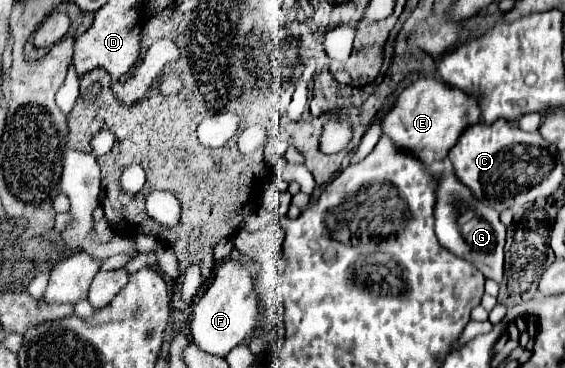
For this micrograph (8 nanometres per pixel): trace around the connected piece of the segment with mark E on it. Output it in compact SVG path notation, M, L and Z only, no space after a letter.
M422 77L408 85L396 99L394 107L382 115L380 129L398 151L404 151L430 169L432 161L440 161L448 155L456 137L472 125L480 121L480 107L478 101L456 87L448 87L434 77Z

